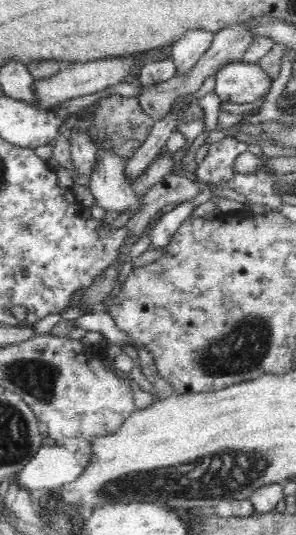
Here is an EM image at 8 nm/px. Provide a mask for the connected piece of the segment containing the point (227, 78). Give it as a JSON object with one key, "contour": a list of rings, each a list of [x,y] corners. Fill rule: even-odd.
{"contour":[[[230,61],[214,76],[215,92],[224,103],[252,103],[271,88],[270,76],[258,62]]]}

